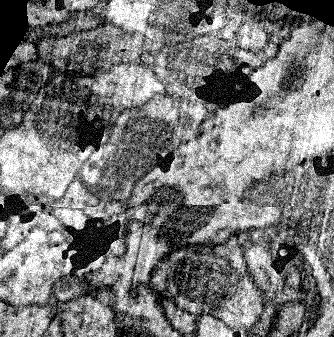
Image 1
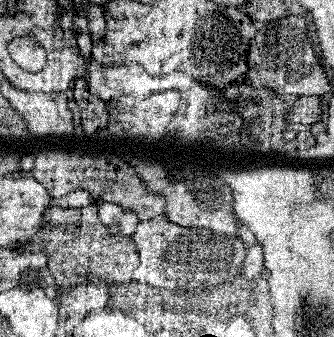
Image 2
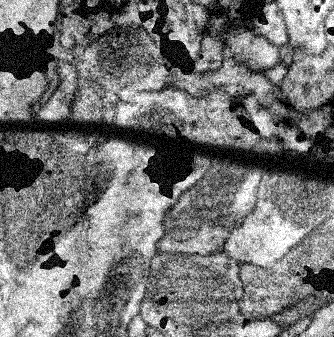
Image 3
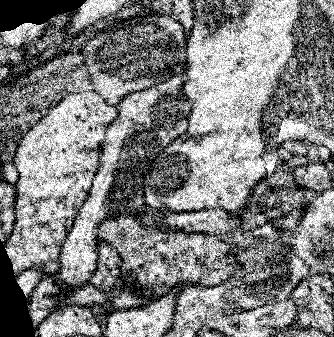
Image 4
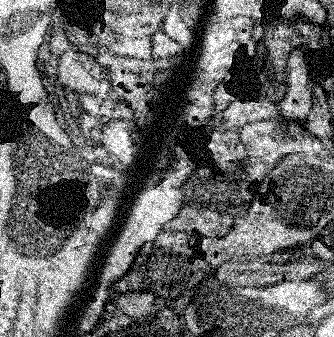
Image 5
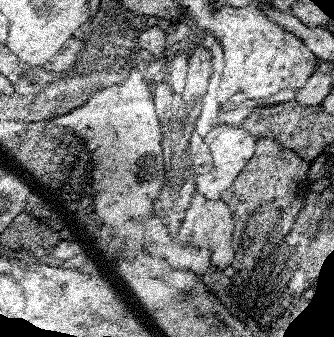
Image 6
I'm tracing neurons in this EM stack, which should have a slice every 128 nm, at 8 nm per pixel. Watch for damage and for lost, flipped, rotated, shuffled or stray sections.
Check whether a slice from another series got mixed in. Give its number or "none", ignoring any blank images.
none

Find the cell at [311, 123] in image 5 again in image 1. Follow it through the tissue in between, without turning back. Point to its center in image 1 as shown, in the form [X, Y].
[17, 229]

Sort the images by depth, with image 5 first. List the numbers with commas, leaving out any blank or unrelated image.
5, 1, 3, 4, 2, 6

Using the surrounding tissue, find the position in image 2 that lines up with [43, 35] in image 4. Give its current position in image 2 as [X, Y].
[108, 306]

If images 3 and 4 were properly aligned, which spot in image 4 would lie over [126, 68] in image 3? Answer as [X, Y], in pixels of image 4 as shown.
[257, 260]

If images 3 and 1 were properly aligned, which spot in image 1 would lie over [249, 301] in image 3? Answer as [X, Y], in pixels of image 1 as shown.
[152, 42]

